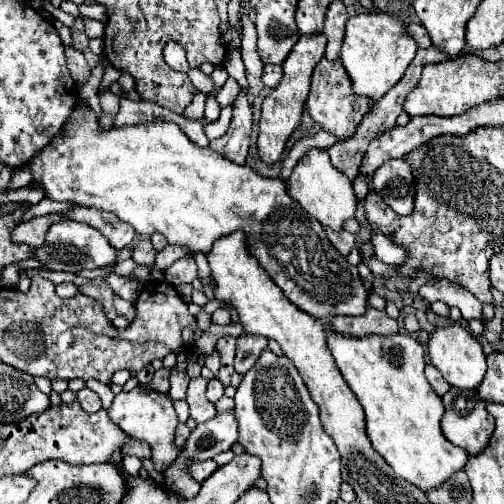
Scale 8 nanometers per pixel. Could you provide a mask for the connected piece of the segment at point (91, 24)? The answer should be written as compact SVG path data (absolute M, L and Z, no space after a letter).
M86 18L85 19L85 33L90 39L96 37L103 37L105 25L99 21Z

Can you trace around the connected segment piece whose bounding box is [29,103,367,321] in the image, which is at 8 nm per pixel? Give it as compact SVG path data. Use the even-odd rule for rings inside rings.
M77 103L61 133L31 159L29 169L33 181L45 189L49 199L111 211L121 221L131 223L139 235L163 233L169 243L183 245L189 253L207 253L215 239L243 229L249 251L259 259L261 267L265 267L291 303L315 319L325 321L333 315L359 315L367 307L367 287L357 269L335 251L321 223L311 219L299 203L289 197L287 185L281 179L261 177L247 165L235 165L213 149L195 145L175 123L149 119L137 125L105 129L91 107Z

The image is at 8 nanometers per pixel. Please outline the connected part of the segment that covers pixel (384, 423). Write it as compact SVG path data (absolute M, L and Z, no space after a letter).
M327 325L327 345L351 391L357 395L367 417L367 435L375 451L393 467L395 475L429 491L439 487L467 463L467 453L441 433L441 397L423 375L423 347L411 335L339 335Z

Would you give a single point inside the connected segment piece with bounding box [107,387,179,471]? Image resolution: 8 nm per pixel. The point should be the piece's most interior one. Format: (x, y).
(148, 416)

